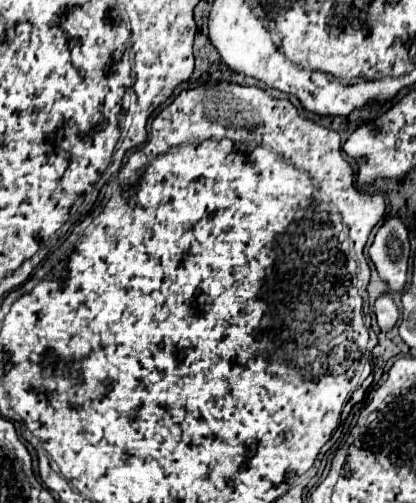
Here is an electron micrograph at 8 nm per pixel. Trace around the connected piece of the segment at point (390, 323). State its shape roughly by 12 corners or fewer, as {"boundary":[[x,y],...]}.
{"boundary":[[388,293],[376,301],[382,331],[390,331],[398,321],[398,309]]}

